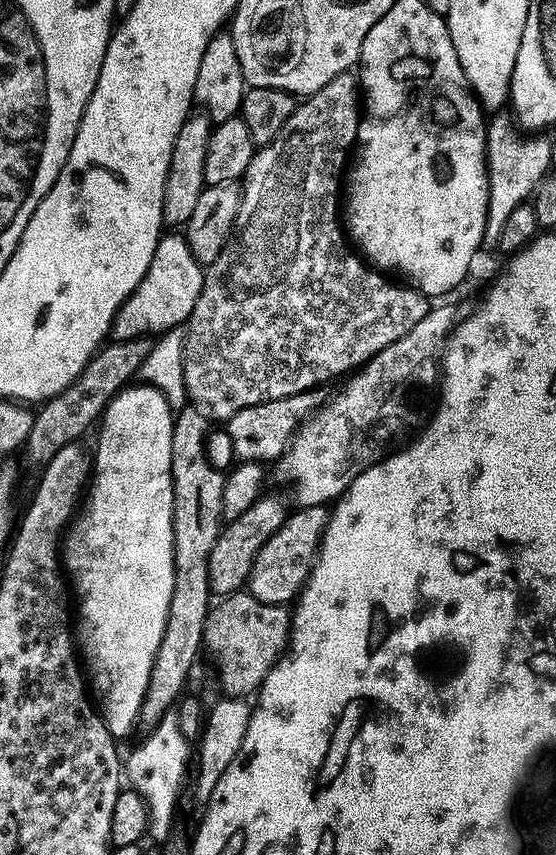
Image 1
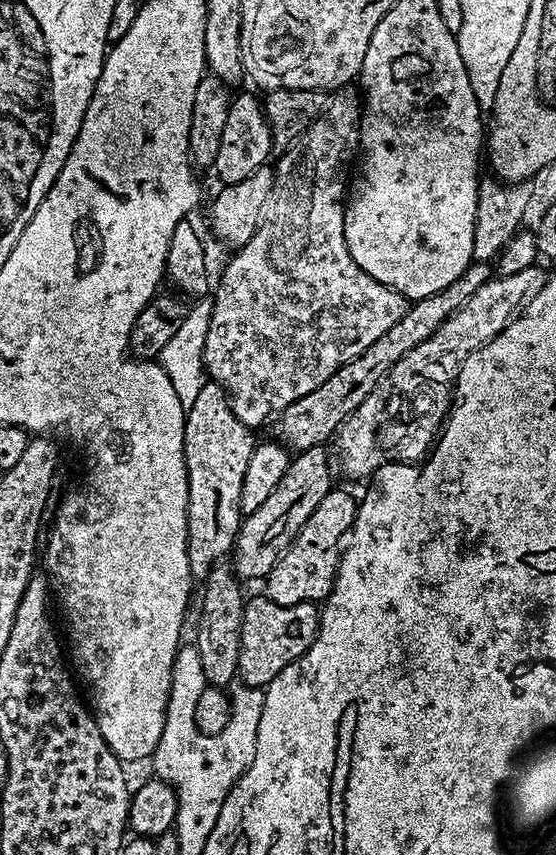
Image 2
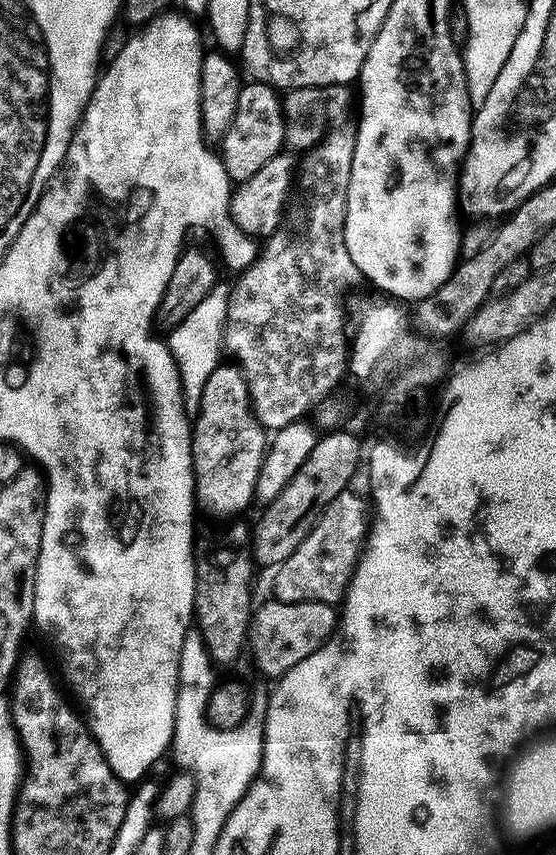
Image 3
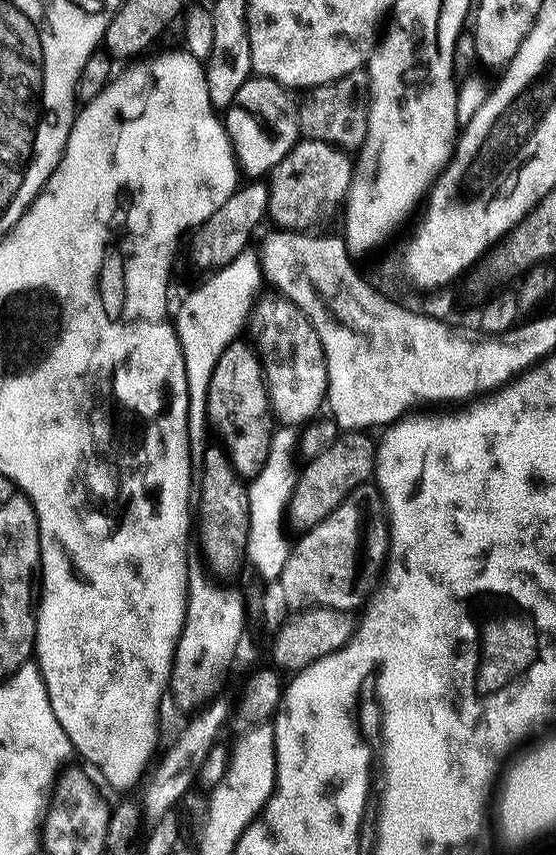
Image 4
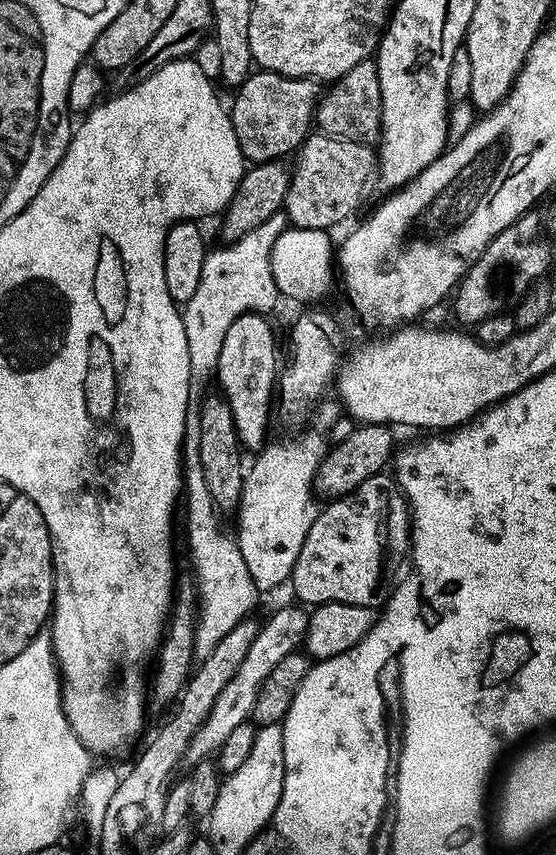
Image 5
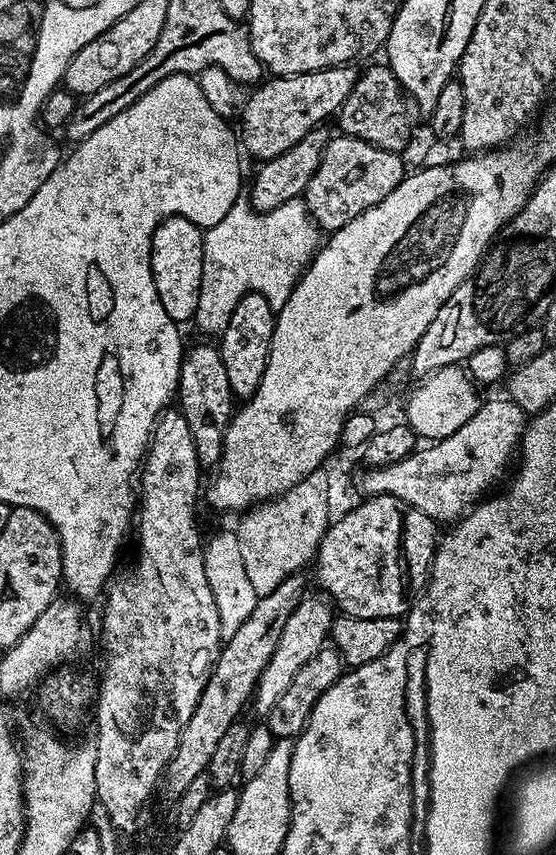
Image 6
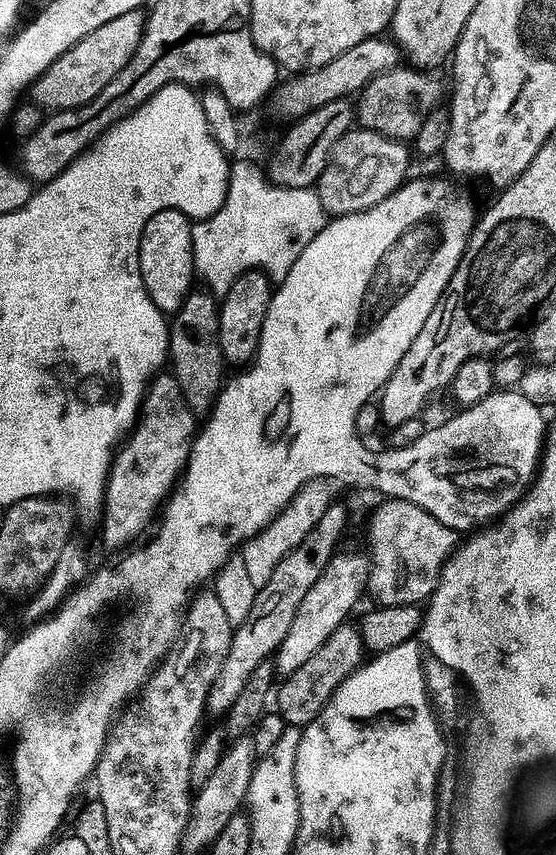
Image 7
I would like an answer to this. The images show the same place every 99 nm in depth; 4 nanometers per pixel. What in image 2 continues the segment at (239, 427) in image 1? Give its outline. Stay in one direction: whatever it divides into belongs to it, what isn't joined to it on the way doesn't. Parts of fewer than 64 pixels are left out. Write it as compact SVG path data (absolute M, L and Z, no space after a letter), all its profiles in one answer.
M474 262L457 280L450 282L446 290L438 290L438 294L430 294L426 298L409 303L406 314L402 314L402 318L398 318L398 322L394 322L394 326L390 326L390 330L386 330L386 334L382 334L378 342L366 346L366 350L362 350L358 358L334 370L334 374L330 374L330 378L326 378L326 382L322 382L318 390L310 390L310 394L298 398L298 402L290 402L290 406L286 406L286 410L282 410L275 417L275 439L293 453L318 448L331 441L339 430L340 423L354 410L358 410L358 406L362 406L366 394L370 394L374 386L378 386L390 366L394 366L394 362L398 362L398 358L402 358L406 350L414 350L418 342L426 342L426 338L430 338L430 334L434 334L434 330L438 330L438 326L442 326L442 322L446 322L446 318L450 318L450 314L454 314L465 304L470 294L474 294L474 290L478 290L478 286L485 284L489 278L489 265Z

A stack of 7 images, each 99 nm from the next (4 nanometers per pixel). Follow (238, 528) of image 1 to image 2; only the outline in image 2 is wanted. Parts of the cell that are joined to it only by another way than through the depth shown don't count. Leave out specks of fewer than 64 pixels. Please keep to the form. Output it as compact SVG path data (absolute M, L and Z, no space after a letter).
M321 446L295 453L282 480L271 491L266 502L241 519L236 544L230 553L230 567L241 581L263 581L268 577L281 554L292 545L302 526L306 526L306 518L310 518L310 514L318 510L322 498L326 498L328 491L334 487L334 464L329 449L328 452L326 449L327 447Z

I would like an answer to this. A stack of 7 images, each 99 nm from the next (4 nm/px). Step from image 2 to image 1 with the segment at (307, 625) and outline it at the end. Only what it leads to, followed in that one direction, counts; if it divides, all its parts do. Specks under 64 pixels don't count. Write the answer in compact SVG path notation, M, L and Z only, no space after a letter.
M247 590L233 592L219 603L209 611L203 647L216 659L214 672L223 695L248 698L259 693L266 674L285 655L292 635L292 612L283 604L258 602Z

